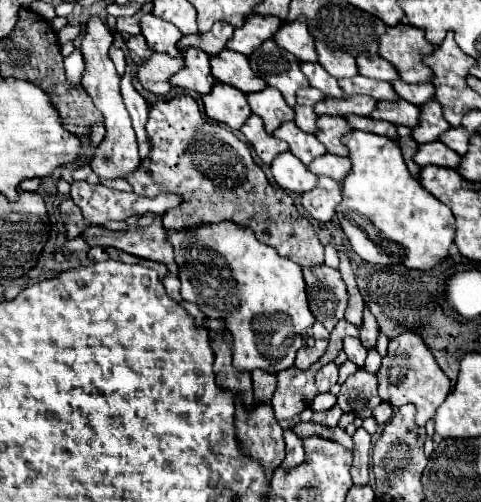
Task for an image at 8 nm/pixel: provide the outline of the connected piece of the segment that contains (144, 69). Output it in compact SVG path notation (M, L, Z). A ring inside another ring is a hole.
M151 54L137 66L137 80L147 92L169 94L169 78L181 70L181 58L169 58L167 54Z

